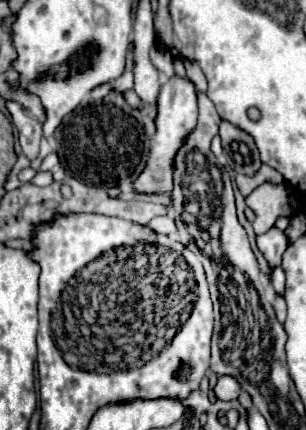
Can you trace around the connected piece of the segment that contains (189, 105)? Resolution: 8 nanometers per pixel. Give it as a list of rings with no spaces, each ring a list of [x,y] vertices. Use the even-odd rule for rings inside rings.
[[[171,76],[167,84],[161,86],[159,92],[159,104],[157,104],[157,120],[155,120],[155,138],[151,148],[151,158],[147,162],[147,168],[143,174],[133,182],[133,188],[137,192],[161,192],[171,188],[171,160],[175,152],[179,150],[179,144],[183,144],[183,136],[191,132],[197,124],[197,90],[195,84],[189,78]]]

